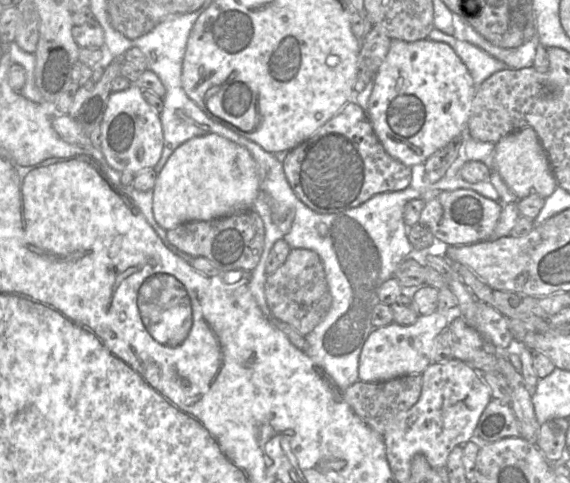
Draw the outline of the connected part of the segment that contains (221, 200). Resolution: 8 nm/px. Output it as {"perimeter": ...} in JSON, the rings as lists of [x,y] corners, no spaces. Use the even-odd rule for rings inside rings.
{"perimeter":[[[215,134],[193,137],[172,153],[158,173],[152,189],[154,217],[161,227],[171,230],[190,221],[210,221],[253,210],[259,184],[257,164],[244,146]]]}

